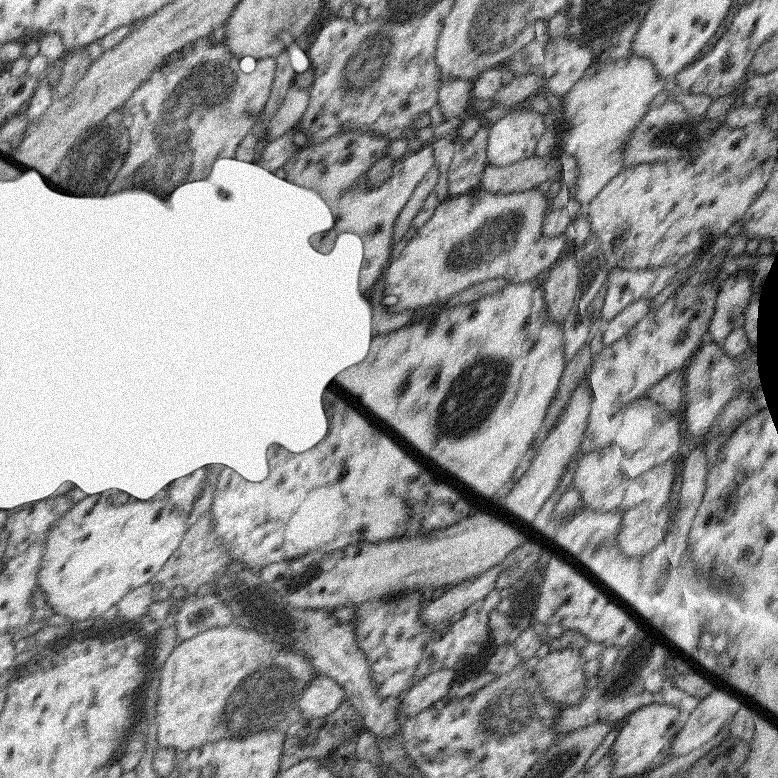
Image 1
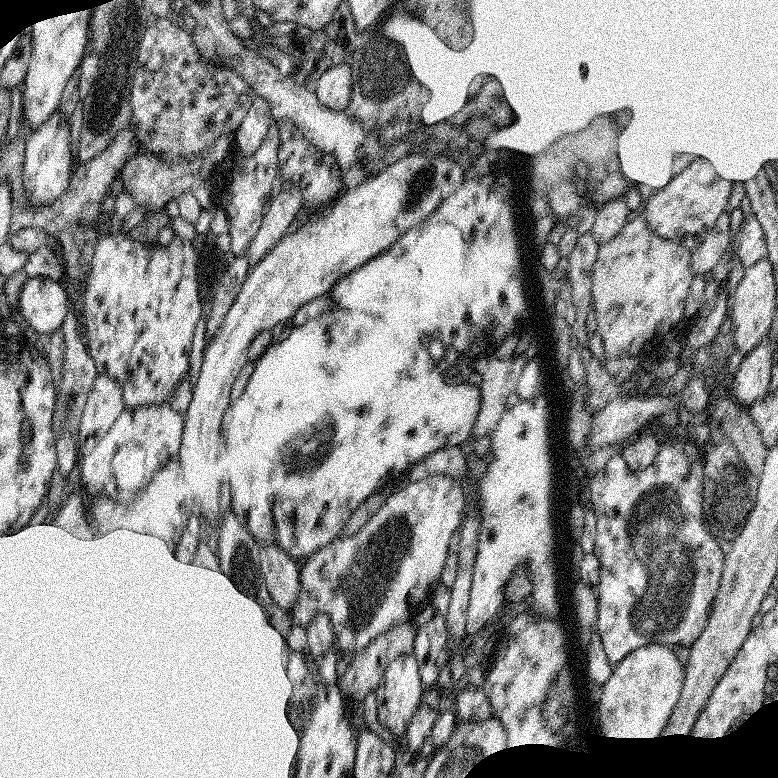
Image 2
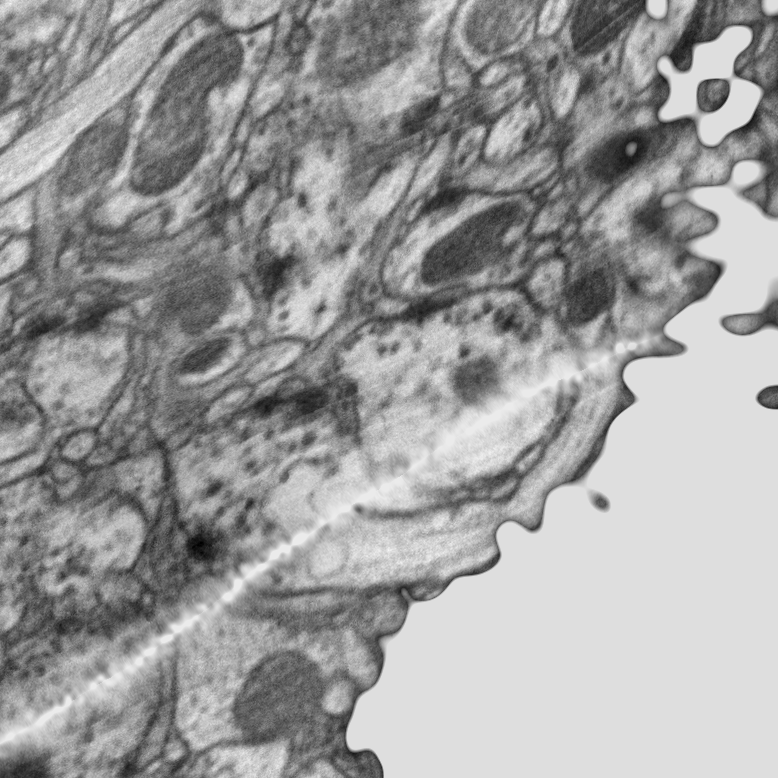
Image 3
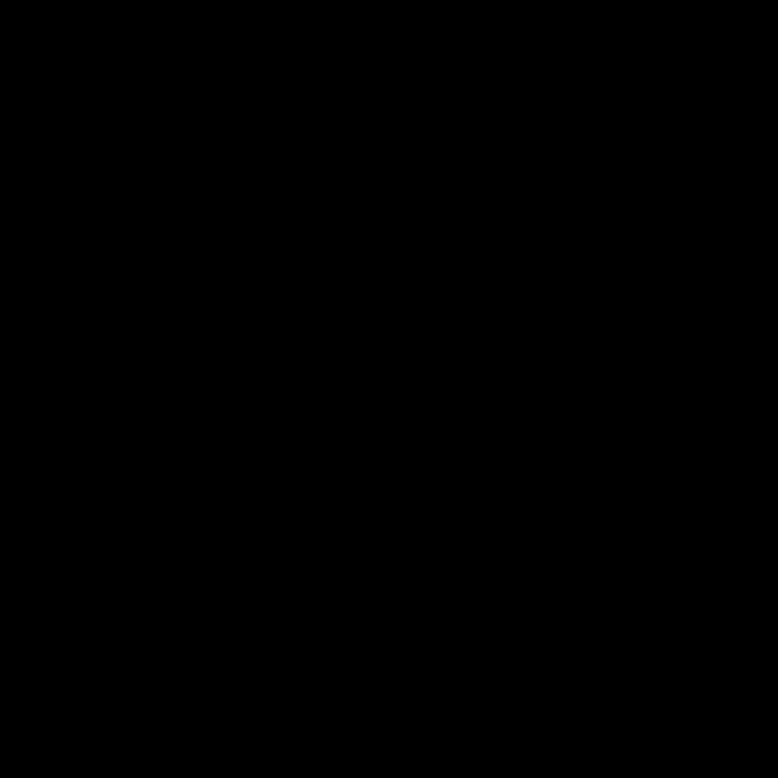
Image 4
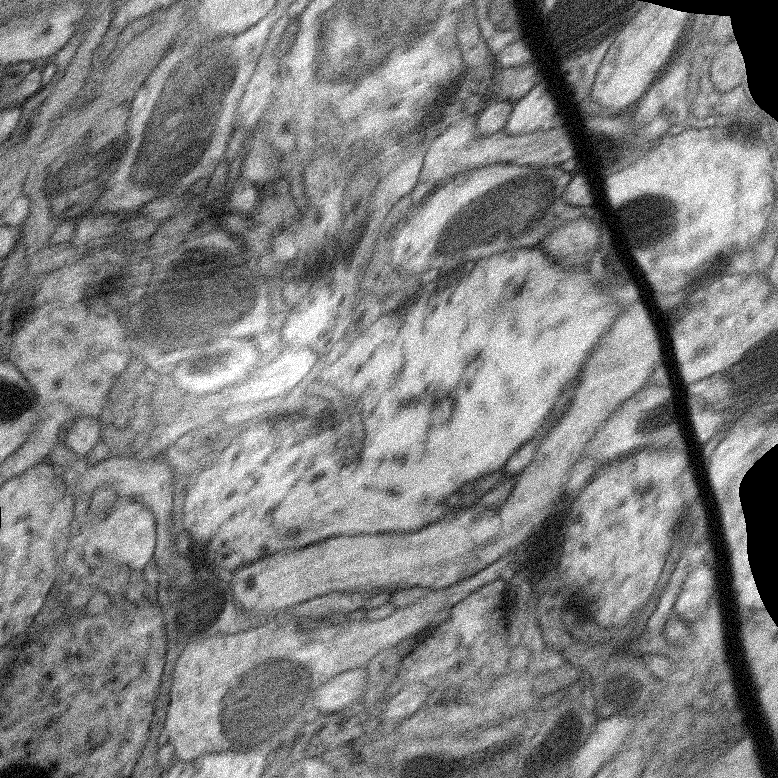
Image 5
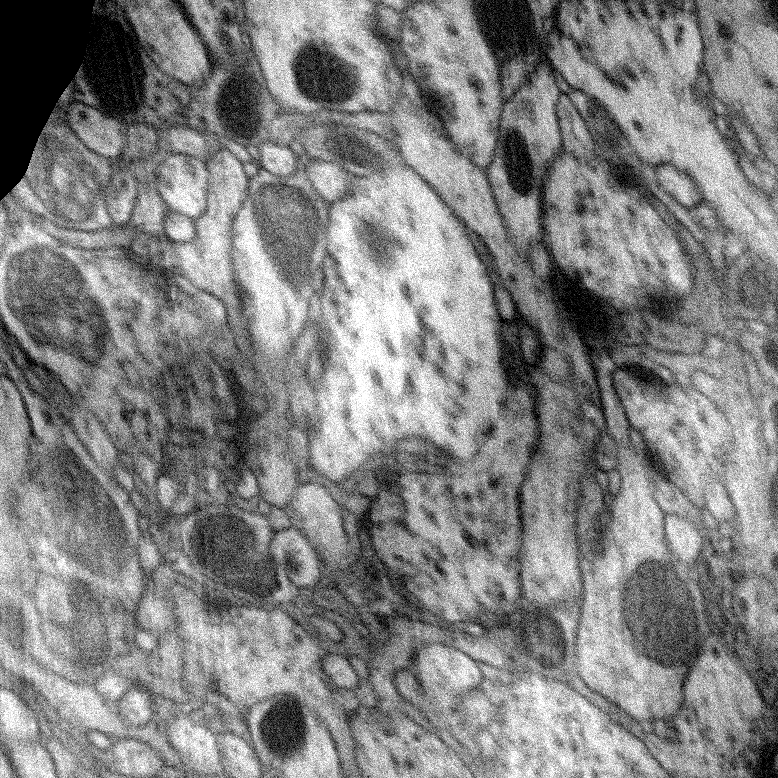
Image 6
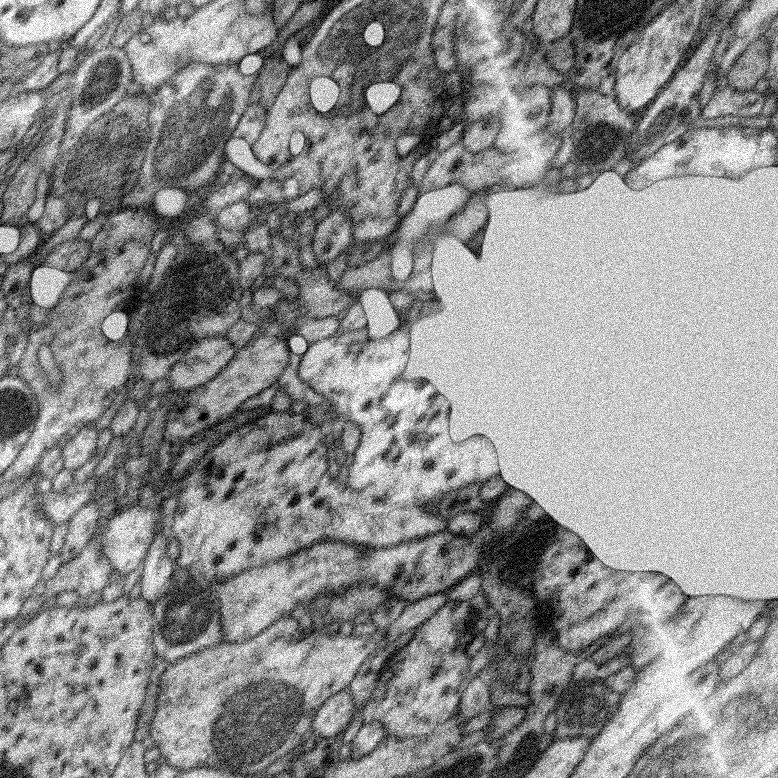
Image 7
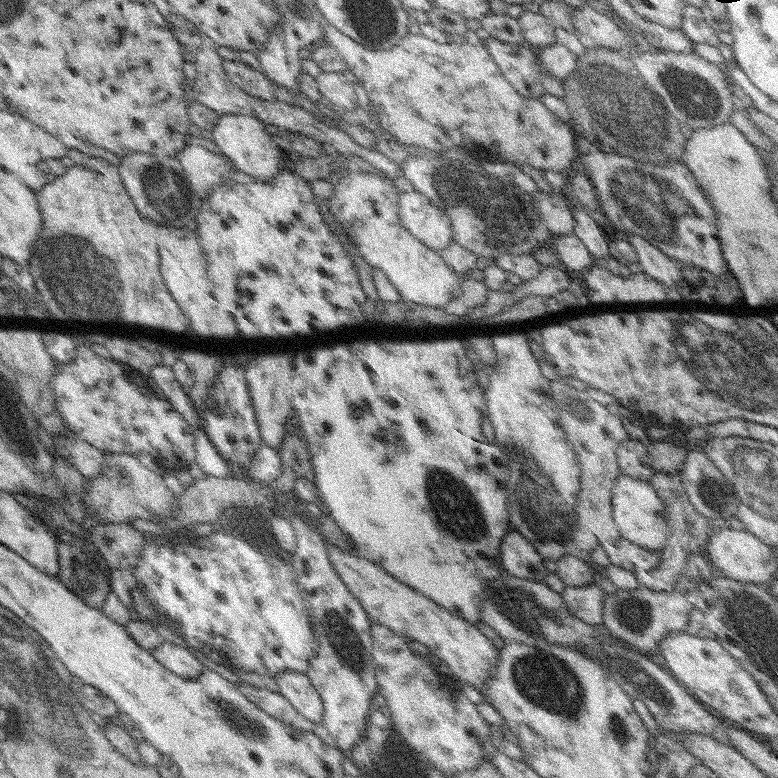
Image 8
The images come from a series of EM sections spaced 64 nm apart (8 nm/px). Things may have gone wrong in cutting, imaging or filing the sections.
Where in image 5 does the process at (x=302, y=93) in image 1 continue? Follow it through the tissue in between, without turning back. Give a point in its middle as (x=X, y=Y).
(x=260, y=96)

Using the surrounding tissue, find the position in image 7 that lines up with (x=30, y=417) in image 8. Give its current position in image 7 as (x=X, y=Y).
(x=432, y=767)

